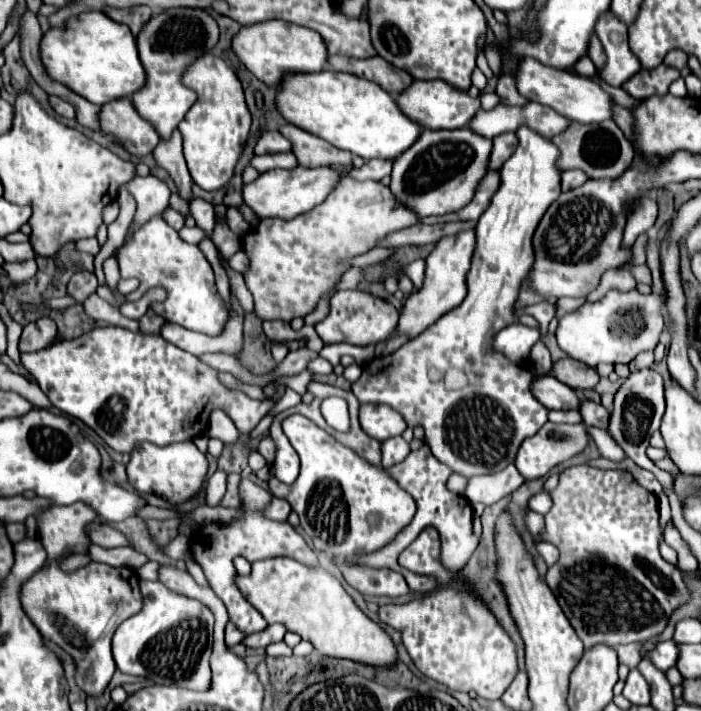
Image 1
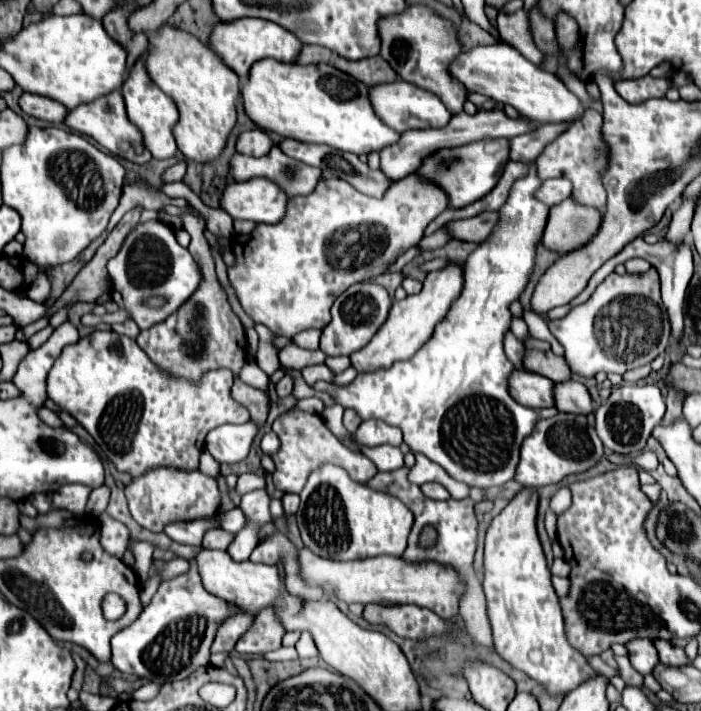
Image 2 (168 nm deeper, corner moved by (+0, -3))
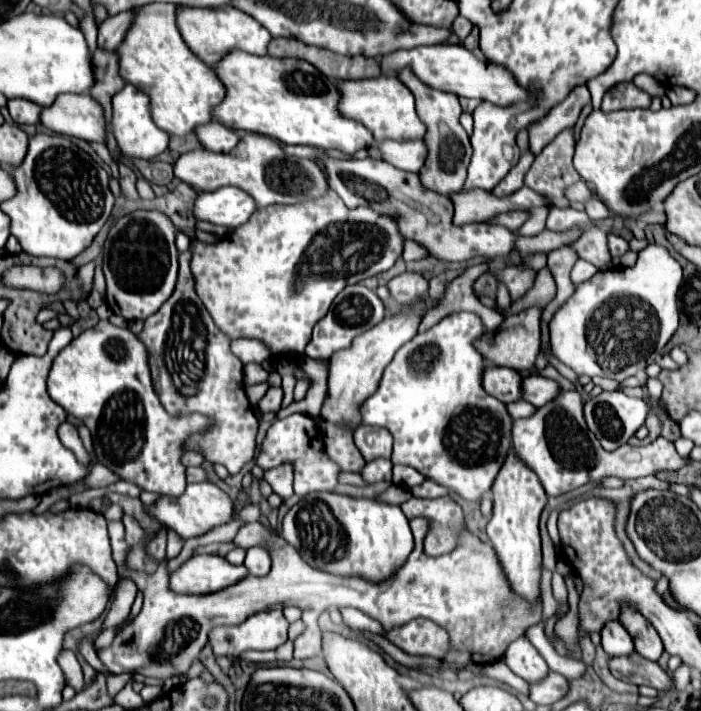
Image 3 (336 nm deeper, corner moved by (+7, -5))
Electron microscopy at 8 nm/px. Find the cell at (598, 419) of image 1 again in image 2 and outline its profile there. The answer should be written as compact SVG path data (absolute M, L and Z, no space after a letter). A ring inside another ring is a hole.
M569 379L563 383L555 383L555 407L563 413L589 415L593 411L593 401L583 383Z

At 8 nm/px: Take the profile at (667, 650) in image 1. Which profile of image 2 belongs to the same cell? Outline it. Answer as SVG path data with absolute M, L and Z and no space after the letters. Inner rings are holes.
M631 639L631 643L625 643L627 657L635 671L641 675L647 675L653 671L653 667L659 663L657 651L651 639Z

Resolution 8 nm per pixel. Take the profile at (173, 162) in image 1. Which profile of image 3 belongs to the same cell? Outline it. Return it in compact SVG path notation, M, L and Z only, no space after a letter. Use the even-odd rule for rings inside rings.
M192 249L180 253L180 275L176 291L152 317L144 321L144 329L138 339L148 351L154 391L160 397L164 409L172 415L196 411L216 419L212 431L192 437L188 451L202 449L208 461L220 463L230 471L230 475L236 475L246 463L254 459L258 421L244 393L244 365L230 351L232 339L216 329L216 323L200 301L194 289L190 261Z

